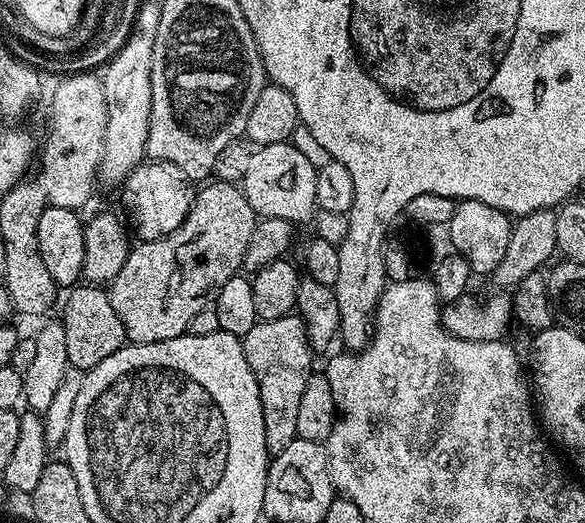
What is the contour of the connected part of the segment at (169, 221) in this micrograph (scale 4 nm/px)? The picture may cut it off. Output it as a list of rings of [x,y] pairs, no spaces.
[[[148,160],[137,166],[121,187],[122,204],[128,214],[127,221],[141,241],[151,242],[170,235],[185,222],[196,193],[193,181],[176,164],[168,161]]]

